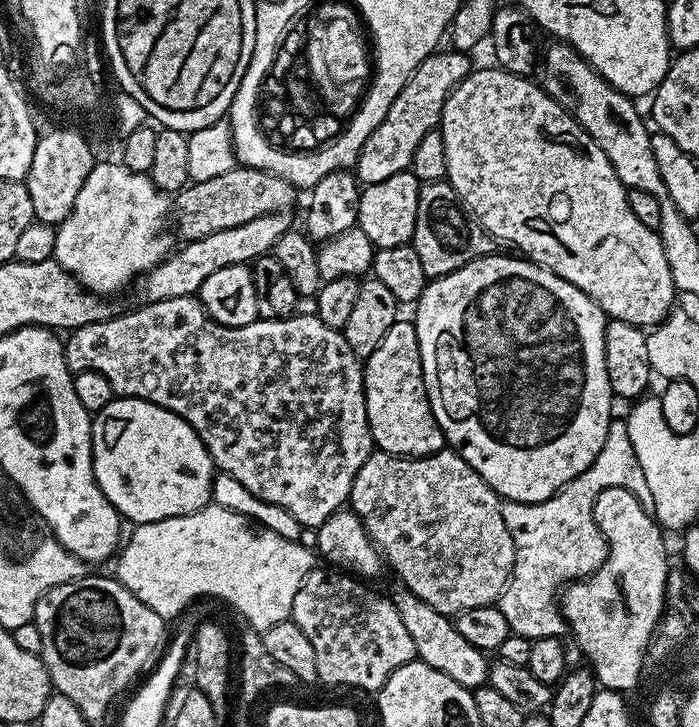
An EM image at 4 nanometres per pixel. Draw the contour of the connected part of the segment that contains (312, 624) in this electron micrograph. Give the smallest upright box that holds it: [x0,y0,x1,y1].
[291,566,416,694]

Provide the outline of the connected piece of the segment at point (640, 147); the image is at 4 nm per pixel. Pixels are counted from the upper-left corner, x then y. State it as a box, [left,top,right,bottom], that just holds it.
[538,42,667,198]

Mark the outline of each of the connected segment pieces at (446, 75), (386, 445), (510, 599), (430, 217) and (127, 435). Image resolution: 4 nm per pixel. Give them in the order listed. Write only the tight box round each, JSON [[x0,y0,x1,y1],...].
[[354,51,473,185],[362,319,446,456],[498,418,654,641],[411,182,497,278],[92,398,214,526]]

